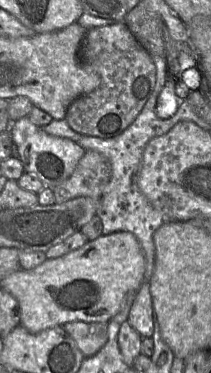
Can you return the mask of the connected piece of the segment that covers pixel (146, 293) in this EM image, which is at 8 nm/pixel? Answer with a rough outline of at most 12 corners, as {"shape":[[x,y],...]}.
{"shape":[[149,283],[138,289],[127,322],[142,338],[153,337]]}

